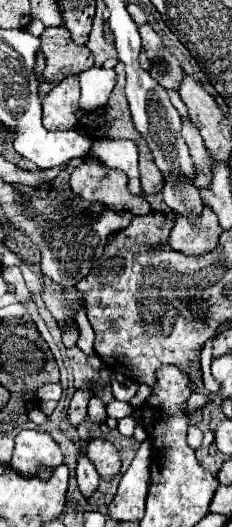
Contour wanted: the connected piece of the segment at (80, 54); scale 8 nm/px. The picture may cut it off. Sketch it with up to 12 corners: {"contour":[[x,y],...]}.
{"contour":[[64,26],[40,36],[46,68],[58,84],[94,66],[92,52],[70,40]]}

